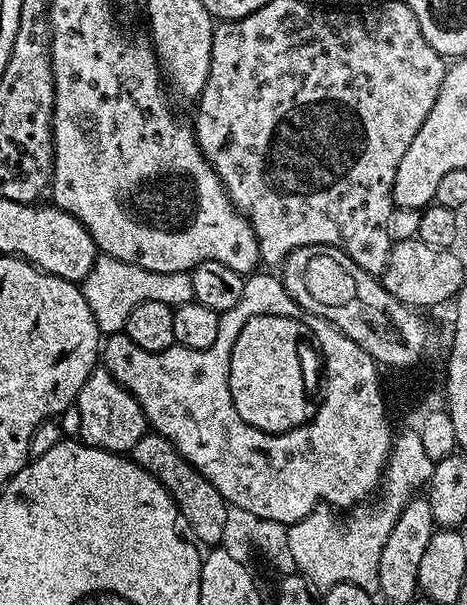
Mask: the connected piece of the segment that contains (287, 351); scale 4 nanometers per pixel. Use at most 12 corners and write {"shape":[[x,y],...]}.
{"shape":[[247,315],[233,358],[248,414],[269,433],[311,425],[295,355],[297,327]]}

